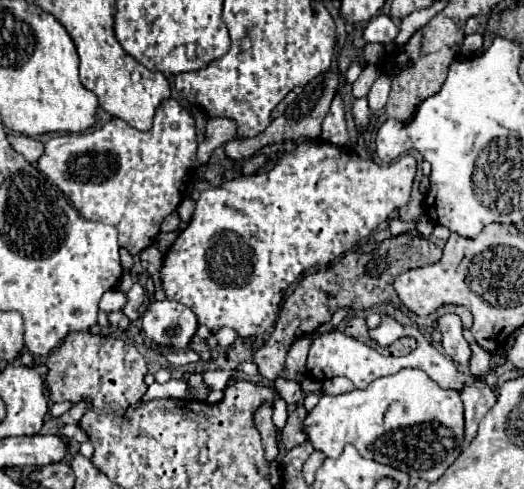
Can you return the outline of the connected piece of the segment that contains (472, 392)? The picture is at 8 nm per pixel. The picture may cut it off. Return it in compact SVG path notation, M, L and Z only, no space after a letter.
M477 382L461 390L461 400L465 404L465 442L469 444L477 436L481 418L493 408L497 398L485 382Z

